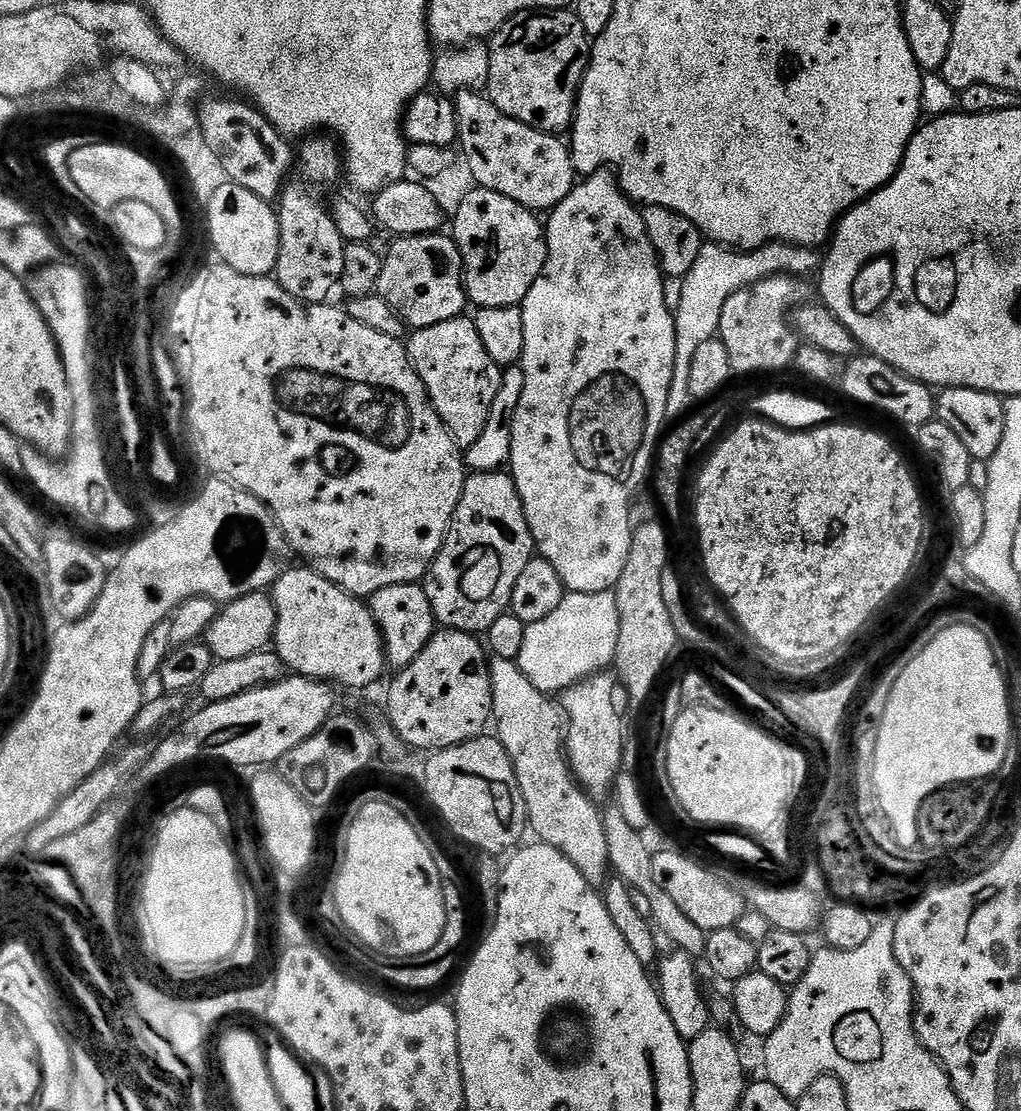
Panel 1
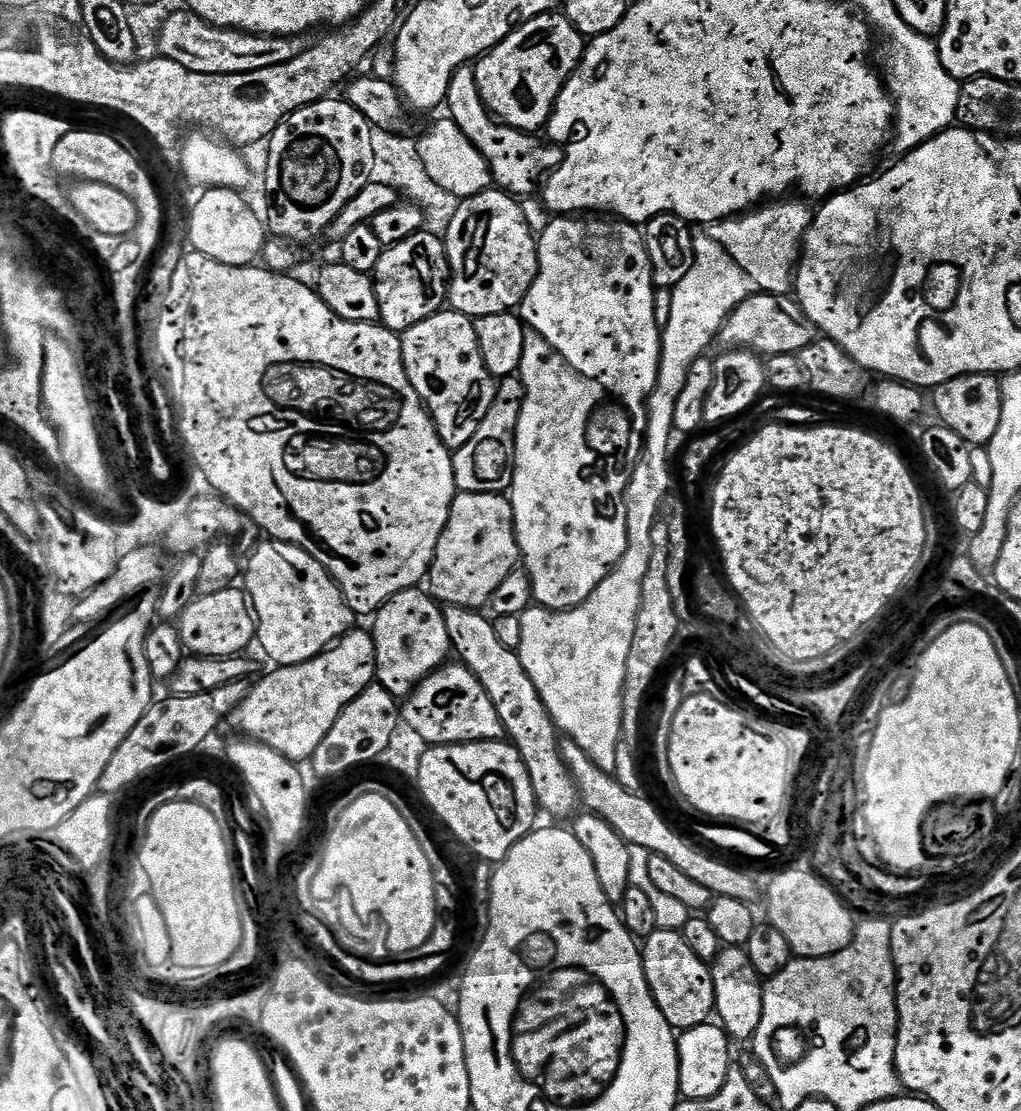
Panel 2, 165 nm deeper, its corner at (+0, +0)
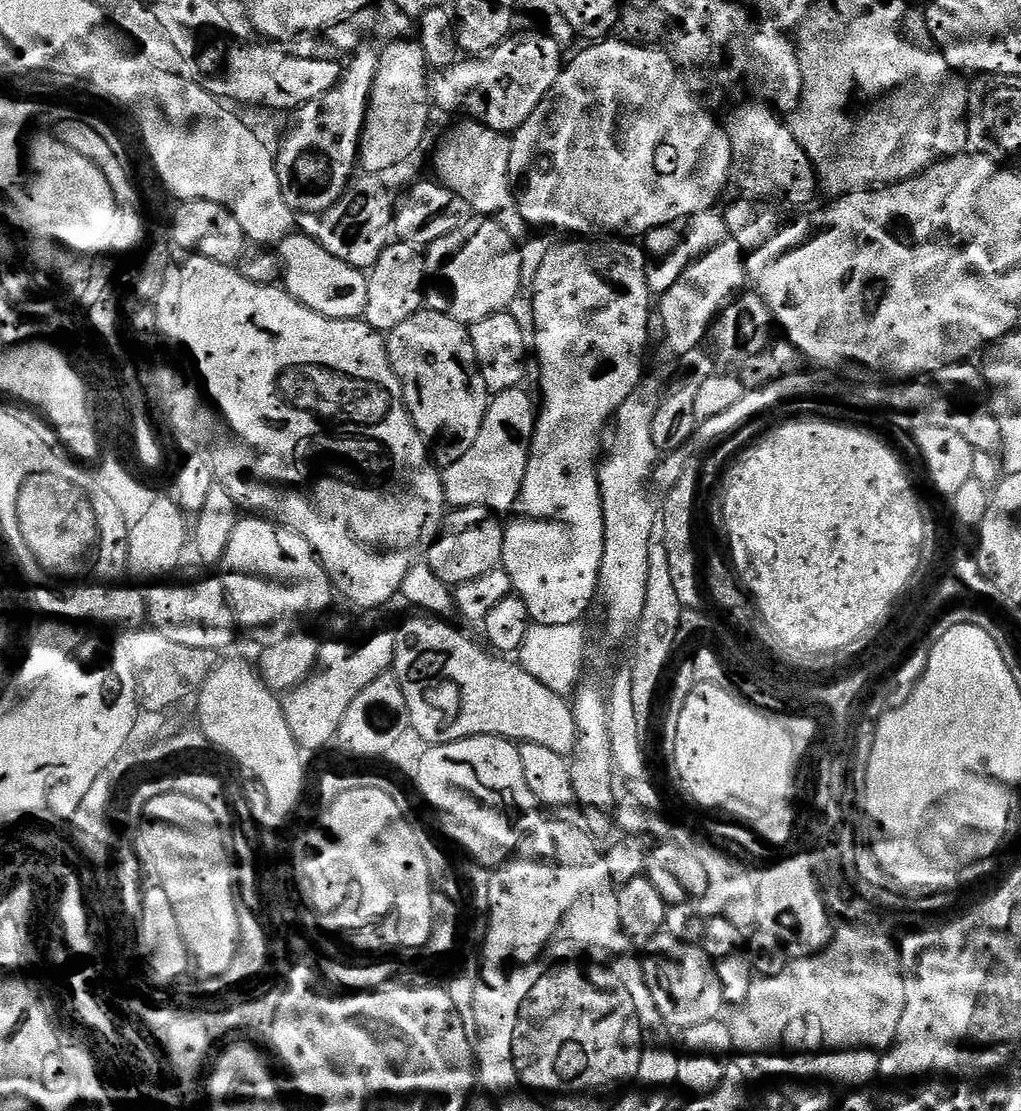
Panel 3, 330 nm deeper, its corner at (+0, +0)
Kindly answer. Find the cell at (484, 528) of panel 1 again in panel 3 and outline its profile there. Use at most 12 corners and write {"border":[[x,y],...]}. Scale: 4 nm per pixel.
{"border":[[487,508],[445,519],[426,563],[449,586],[501,567],[505,525]]}

